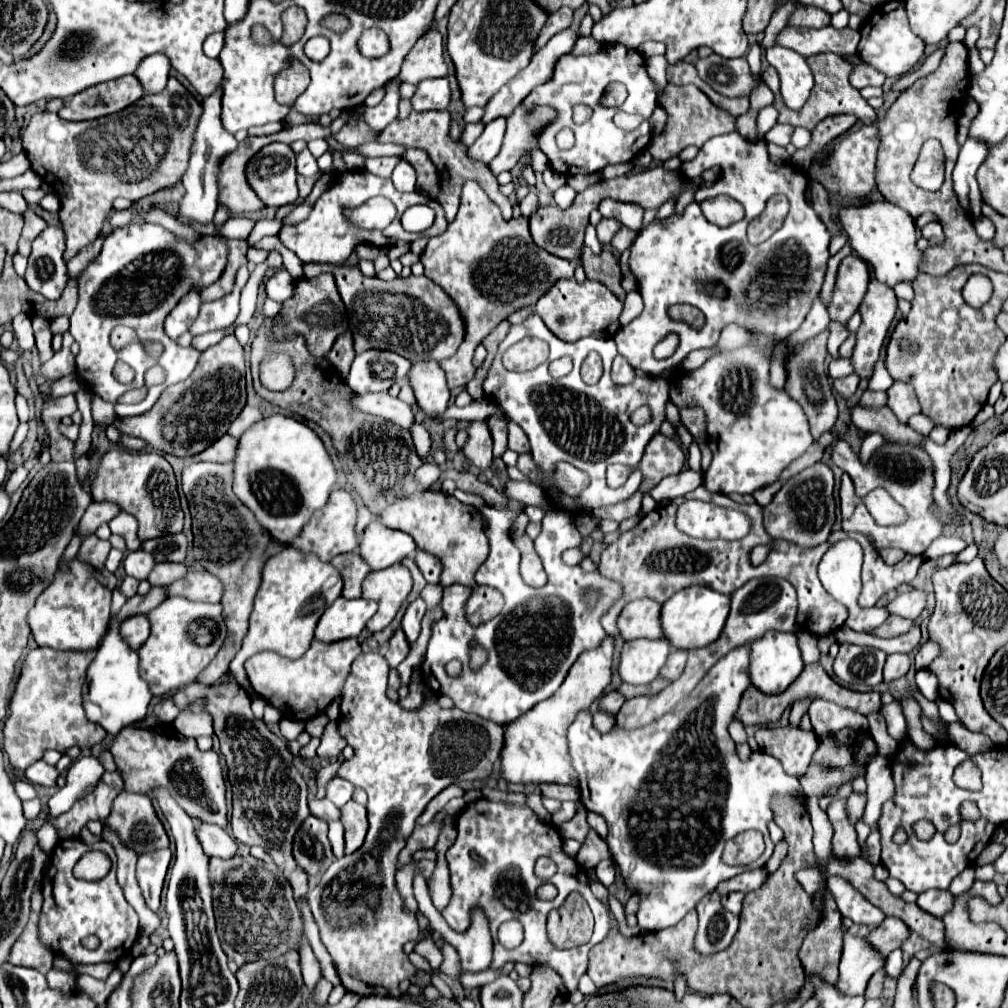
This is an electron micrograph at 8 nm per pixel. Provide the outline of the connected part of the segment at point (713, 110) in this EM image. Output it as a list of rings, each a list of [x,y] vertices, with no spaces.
[[[666,86],[664,94],[658,96],[658,104],[668,112],[668,124],[660,136],[654,136],[648,144],[648,152],[654,160],[664,162],[672,156],[678,156],[688,146],[702,148],[714,136],[736,132],[736,116],[714,106],[708,96],[704,96],[696,86]]]

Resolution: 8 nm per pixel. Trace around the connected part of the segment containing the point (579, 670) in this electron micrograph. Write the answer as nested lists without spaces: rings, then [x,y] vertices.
[[[606,636],[600,646],[586,650],[572,664],[564,684],[552,698],[536,704],[528,714],[522,714],[504,728],[504,748],[500,754],[500,772],[498,776],[512,784],[570,784],[578,786],[578,774],[572,768],[566,744],[566,728],[576,718],[576,714],[588,708],[602,692],[610,686],[612,680],[612,660],[614,660],[614,638]]]

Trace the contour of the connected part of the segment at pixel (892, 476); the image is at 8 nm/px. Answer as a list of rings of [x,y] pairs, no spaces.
[[[838,440],[832,446],[832,460],[838,468],[846,470],[854,482],[856,488],[856,496],[864,498],[868,492],[872,492],[874,488],[884,488],[908,514],[906,522],[896,524],[896,526],[880,526],[876,524],[876,520],[870,516],[866,504],[858,504],[854,514],[846,520],[842,520],[842,530],[844,532],[858,532],[862,536],[866,536],[874,550],[882,550],[882,548],[900,548],[906,554],[914,554],[914,556],[922,556],[928,546],[932,544],[932,540],[936,540],[938,536],[944,534],[944,528],[950,524],[950,518],[944,518],[936,512],[934,500],[932,500],[932,486],[934,486],[934,464],[930,454],[920,446],[920,444],[902,444],[902,442],[884,442],[876,454],[872,454],[872,458],[868,462],[860,460],[860,454],[854,452],[850,448],[850,444],[846,440]]]

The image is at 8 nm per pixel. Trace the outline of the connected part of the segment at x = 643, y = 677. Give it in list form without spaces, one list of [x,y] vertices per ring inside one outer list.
[[[668,638],[630,640],[620,654],[620,678],[628,684],[650,684],[666,664],[672,644]]]

